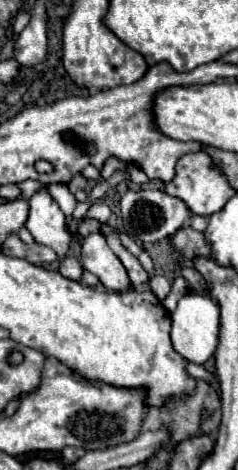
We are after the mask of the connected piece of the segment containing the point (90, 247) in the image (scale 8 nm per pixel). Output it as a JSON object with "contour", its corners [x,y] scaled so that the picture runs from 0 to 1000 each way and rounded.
{"contour":[[[387,496],[345,513],[345,568],[395,581],[462,619],[529,619],[546,611],[538,581],[504,551],[471,538],[429,496]]]}

